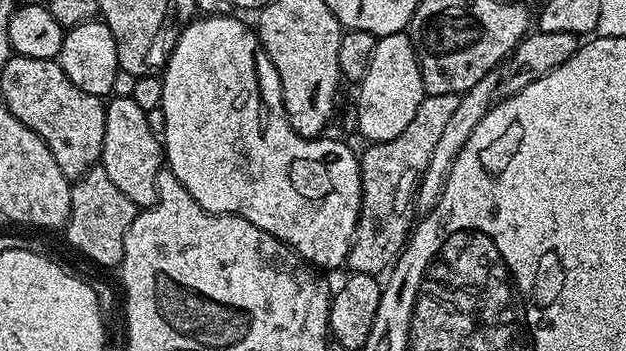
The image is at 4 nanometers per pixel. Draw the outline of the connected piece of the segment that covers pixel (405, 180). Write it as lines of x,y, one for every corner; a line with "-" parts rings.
459,94
428,95
419,104
415,120
411,120
411,124
407,124
395,140
374,142
366,145
365,151
360,151
361,213
357,216
357,230
353,234
347,259
348,269
352,273
384,275
405,249
415,225
413,212
417,205
417,186
427,171
435,144
442,138
446,123
454,115
460,100

